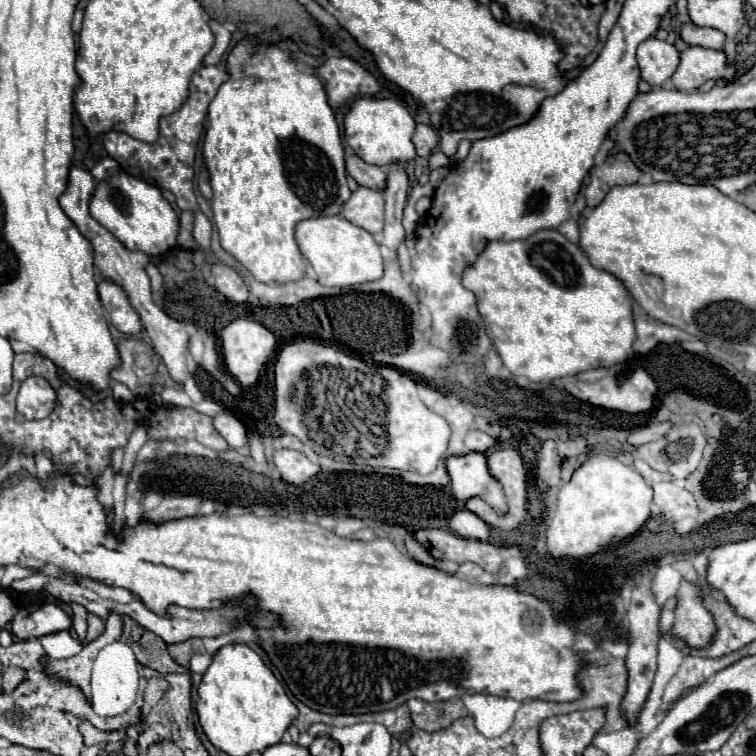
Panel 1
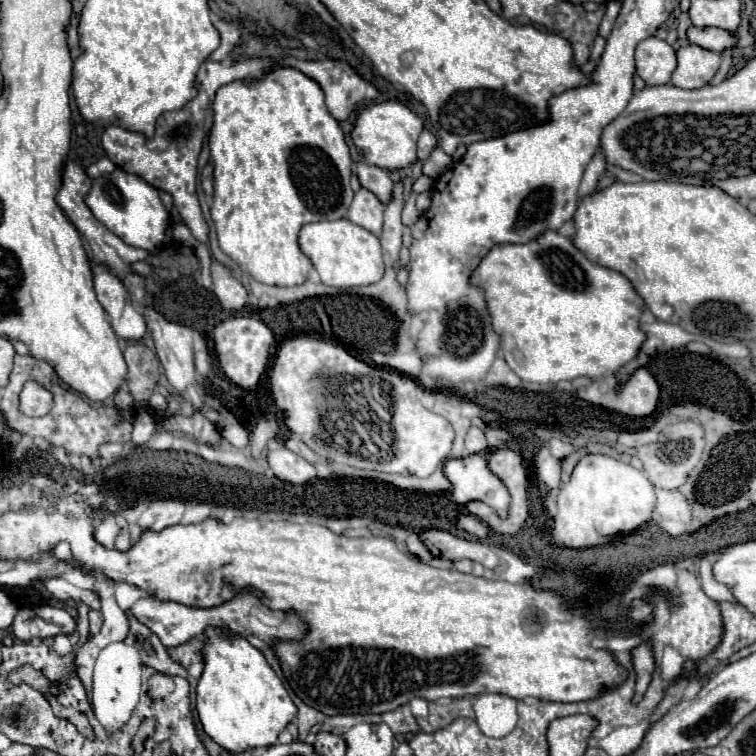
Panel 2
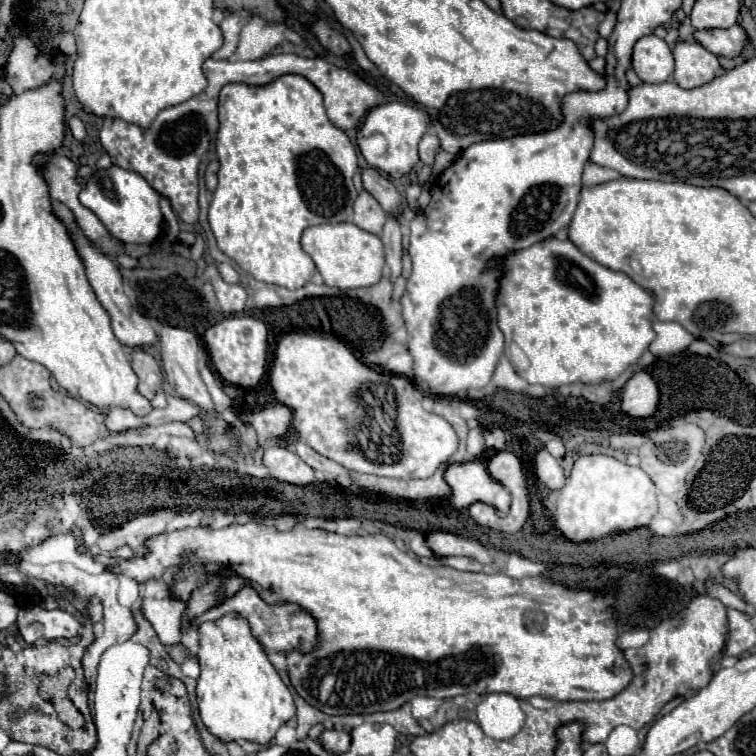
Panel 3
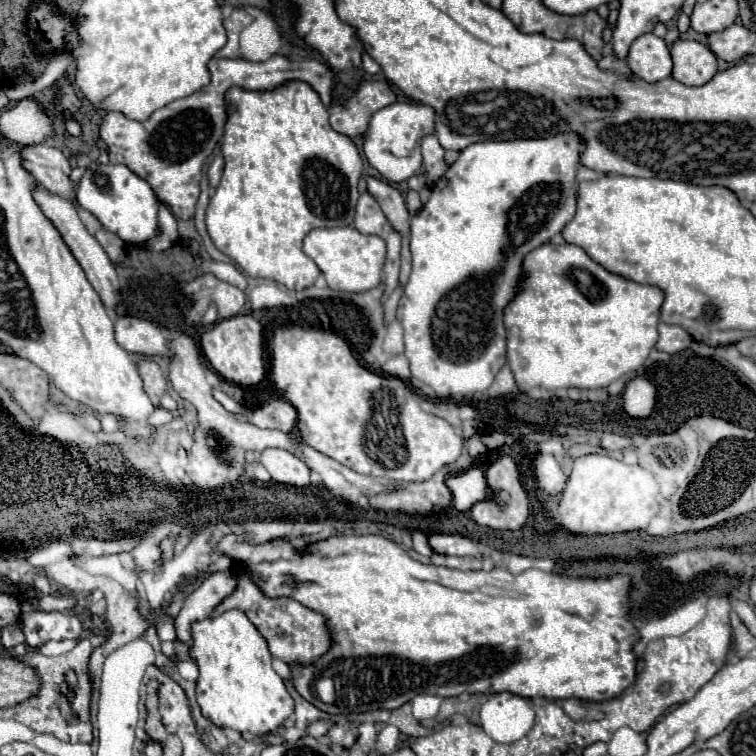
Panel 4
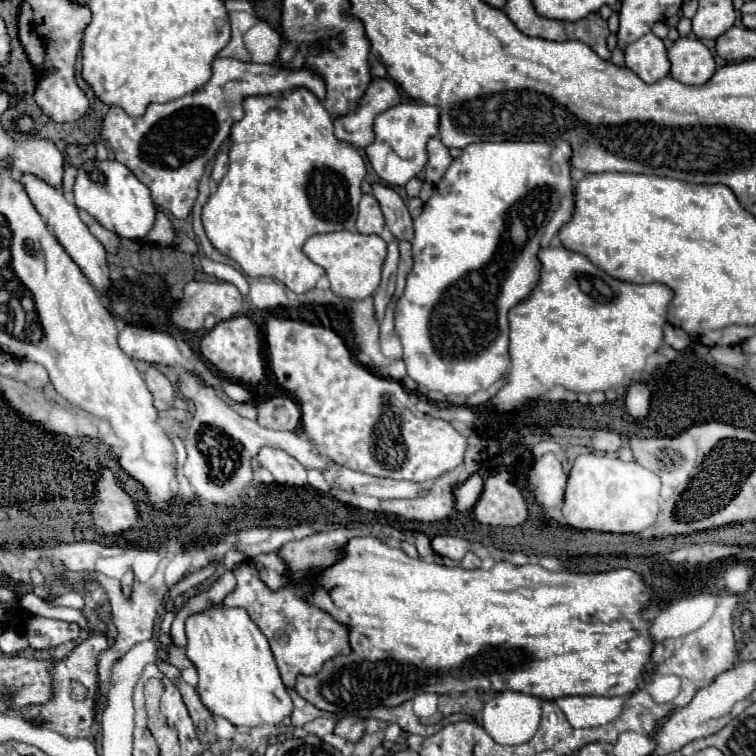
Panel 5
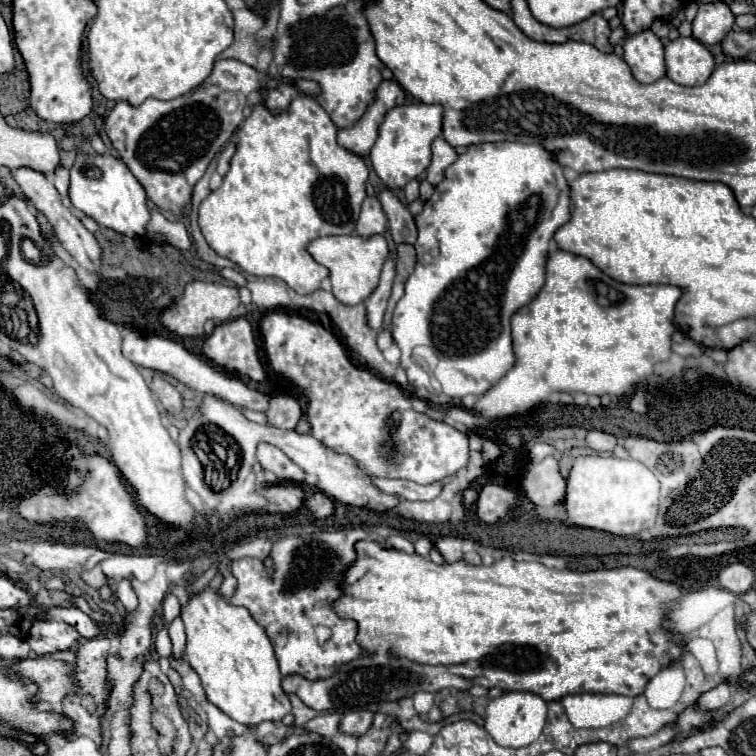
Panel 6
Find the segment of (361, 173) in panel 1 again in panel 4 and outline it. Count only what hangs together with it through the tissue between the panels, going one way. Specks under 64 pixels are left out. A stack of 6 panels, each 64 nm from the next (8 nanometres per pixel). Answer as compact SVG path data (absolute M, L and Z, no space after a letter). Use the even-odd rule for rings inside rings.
M366 176L366 184L368 184L368 192L378 200L382 212L386 214L388 222L392 224L394 230L398 232L406 232L408 230L408 210L406 210L406 202L402 198L402 194L386 180L374 178L374 176Z

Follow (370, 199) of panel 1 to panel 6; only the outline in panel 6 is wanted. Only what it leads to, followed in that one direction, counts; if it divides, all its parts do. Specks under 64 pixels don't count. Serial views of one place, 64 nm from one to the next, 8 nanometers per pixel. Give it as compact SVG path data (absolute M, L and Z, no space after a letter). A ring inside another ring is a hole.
M366 198L362 202L362 212L356 224L356 232L360 236L372 236L372 234L382 234L386 230L386 216L384 210L378 202L378 198Z

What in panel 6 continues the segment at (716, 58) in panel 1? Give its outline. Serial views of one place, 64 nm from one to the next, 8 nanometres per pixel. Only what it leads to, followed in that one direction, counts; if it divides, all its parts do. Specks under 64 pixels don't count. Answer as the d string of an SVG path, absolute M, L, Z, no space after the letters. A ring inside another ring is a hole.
M676 38L666 46L666 76L682 86L698 86L714 70L710 50L696 38Z

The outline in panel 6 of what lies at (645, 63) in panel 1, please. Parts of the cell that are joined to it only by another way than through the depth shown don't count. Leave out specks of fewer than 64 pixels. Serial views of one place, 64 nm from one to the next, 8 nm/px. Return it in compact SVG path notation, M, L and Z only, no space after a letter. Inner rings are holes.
M652 30L624 40L624 60L630 66L634 78L642 84L652 84L666 74L664 46Z

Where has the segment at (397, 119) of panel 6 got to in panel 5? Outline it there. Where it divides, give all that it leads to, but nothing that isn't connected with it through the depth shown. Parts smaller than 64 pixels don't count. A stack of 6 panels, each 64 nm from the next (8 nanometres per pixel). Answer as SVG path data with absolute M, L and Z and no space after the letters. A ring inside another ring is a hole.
M396 104L384 112L380 112L374 120L374 142L366 146L366 156L374 168L374 172L390 186L404 186L410 178L418 176L426 164L426 142L438 134L438 108L428 104Z

